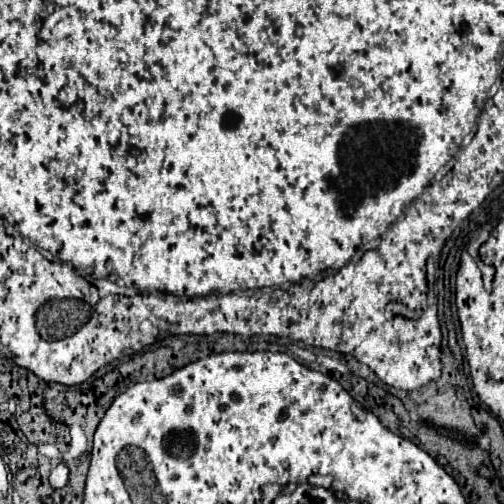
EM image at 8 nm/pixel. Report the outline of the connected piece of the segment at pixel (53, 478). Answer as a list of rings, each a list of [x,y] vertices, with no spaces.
[[[64,462],[58,464],[58,466],[52,470],[52,474],[50,474],[50,486],[52,486],[52,488],[62,488],[62,486],[66,486],[66,484],[68,484],[68,474],[70,474],[68,466],[66,466]]]

